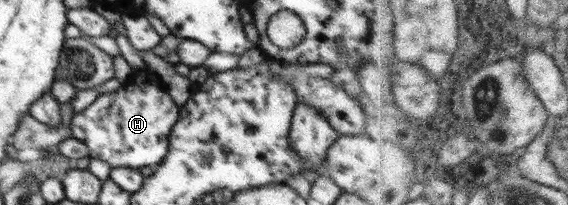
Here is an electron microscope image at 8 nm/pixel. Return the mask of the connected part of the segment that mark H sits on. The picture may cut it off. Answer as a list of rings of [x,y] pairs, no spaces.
[[[129,85],[127,89],[119,88],[115,92],[99,96],[87,109],[72,117],[70,128],[72,136],[83,142],[90,151],[89,157],[107,161],[111,168],[131,167],[140,170],[143,167],[155,168],[160,165],[169,151],[168,135],[171,128],[179,119],[181,107],[175,102],[165,89],[161,91],[154,85]]]

